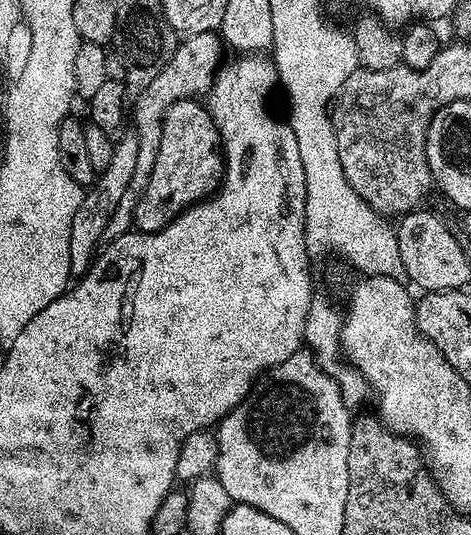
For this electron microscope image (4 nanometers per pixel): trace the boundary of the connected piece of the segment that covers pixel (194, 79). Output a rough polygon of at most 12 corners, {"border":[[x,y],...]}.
{"border":[[216,32],[183,37],[135,97],[134,178],[105,241],[133,227],[162,142],[166,110],[211,93],[222,67]]}

